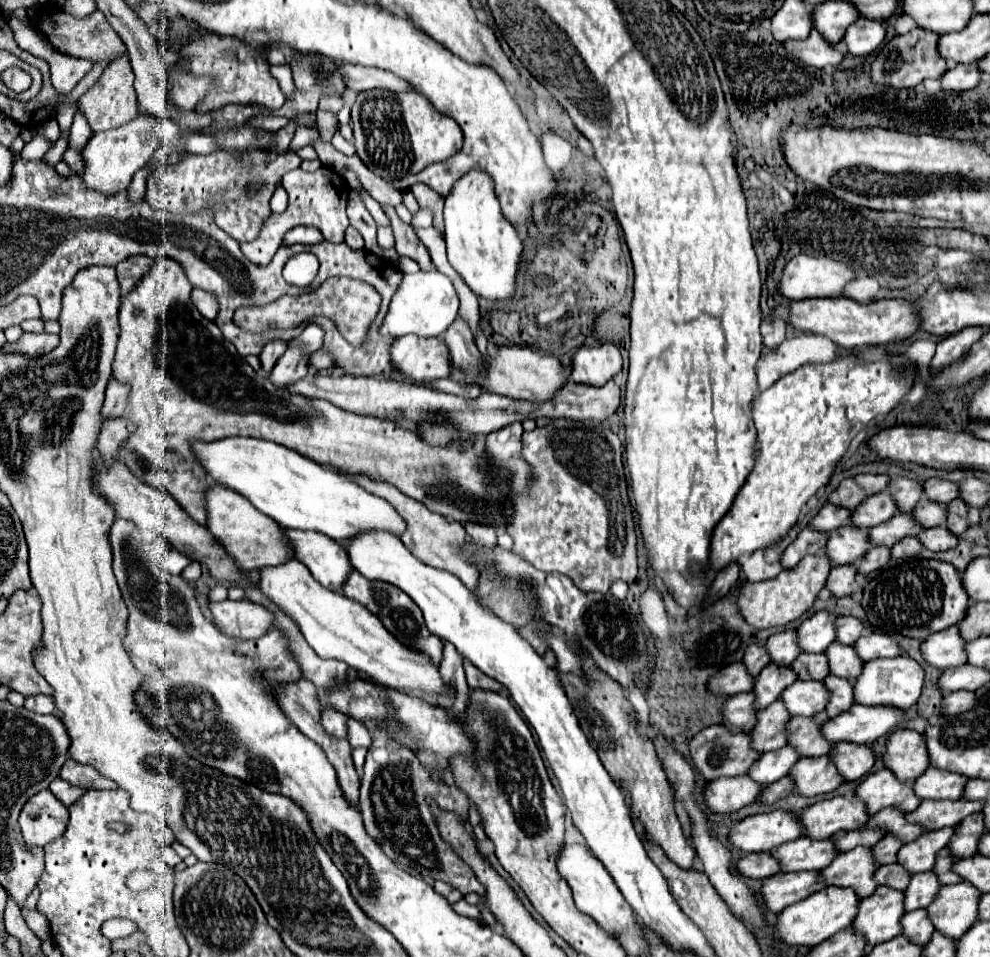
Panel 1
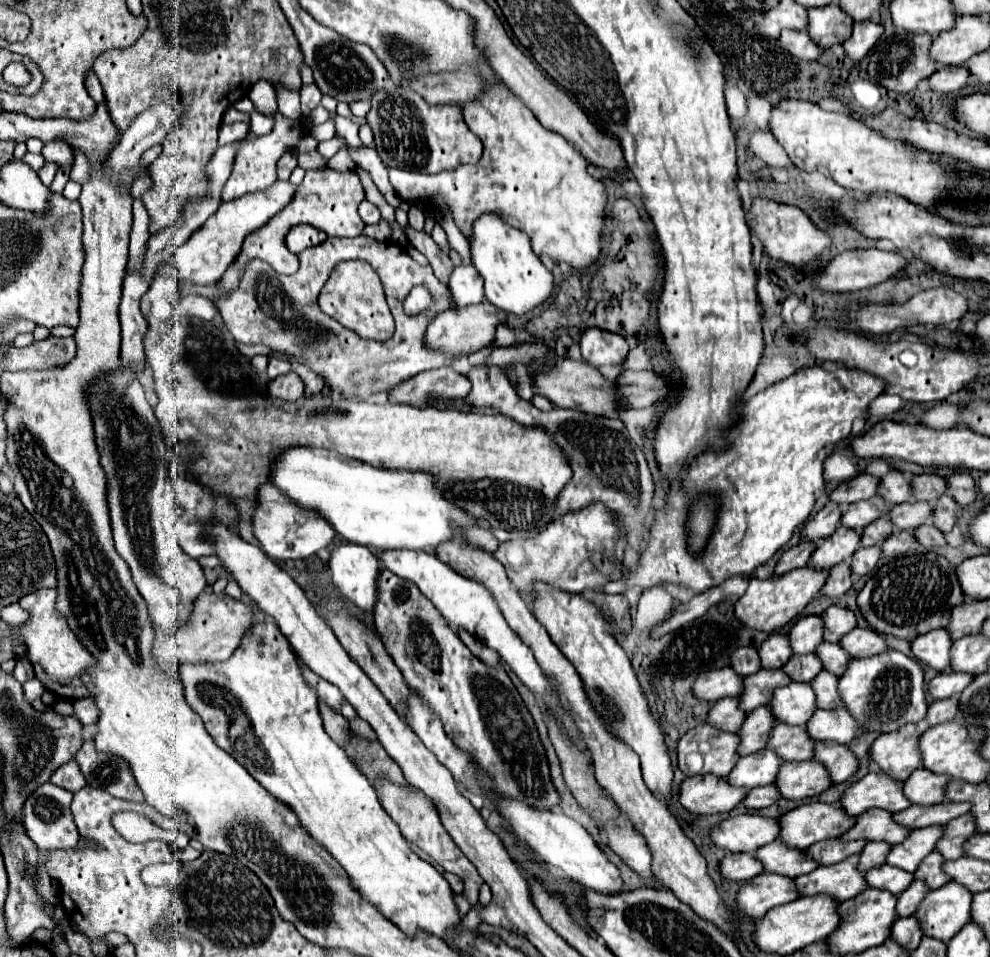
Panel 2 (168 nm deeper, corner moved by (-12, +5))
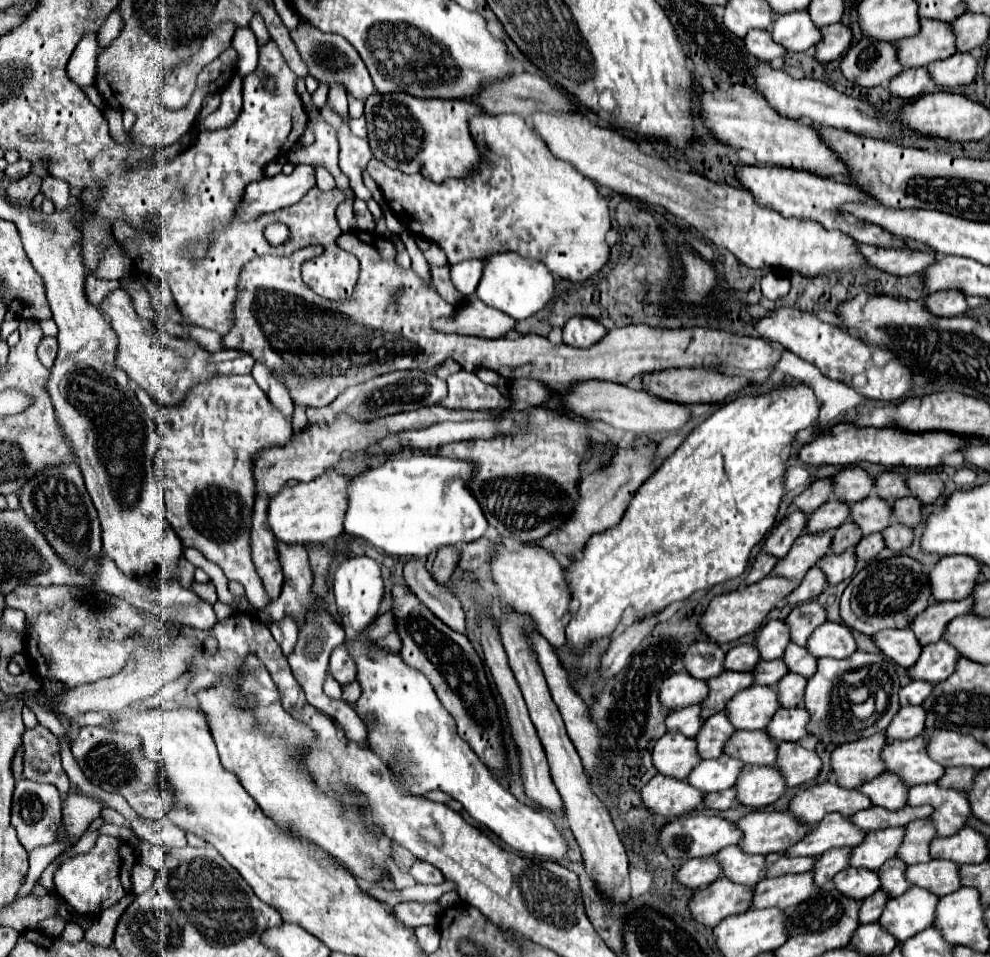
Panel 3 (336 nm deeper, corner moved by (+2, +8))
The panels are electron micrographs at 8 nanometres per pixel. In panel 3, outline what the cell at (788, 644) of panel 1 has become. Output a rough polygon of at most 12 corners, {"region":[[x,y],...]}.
{"region":[[736,645],[726,669],[752,671],[760,655],[754,645]]}

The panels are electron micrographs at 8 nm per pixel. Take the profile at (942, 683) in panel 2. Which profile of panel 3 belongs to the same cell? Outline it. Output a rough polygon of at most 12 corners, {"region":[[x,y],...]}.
{"region":[[910,681],[900,691],[900,705],[920,705],[934,683]]}

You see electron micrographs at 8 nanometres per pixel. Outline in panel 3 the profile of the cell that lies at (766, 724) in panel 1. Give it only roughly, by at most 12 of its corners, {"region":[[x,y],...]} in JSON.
{"region":[[726,711],[706,719],[696,737],[702,759],[724,755],[736,729]]}

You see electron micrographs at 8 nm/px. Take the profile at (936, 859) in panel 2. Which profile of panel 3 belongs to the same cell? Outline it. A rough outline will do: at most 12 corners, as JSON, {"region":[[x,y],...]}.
{"region":[[890,859],[878,869],[882,889],[898,897],[910,889],[906,863]]}

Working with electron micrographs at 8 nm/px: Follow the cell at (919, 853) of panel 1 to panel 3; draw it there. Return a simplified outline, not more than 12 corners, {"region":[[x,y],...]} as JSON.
{"region":[[904,827],[870,831],[850,865],[876,871],[896,857]]}

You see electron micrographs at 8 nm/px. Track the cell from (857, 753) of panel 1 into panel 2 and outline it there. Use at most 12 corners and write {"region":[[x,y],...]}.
{"region":[[816,742],[814,760],[834,784],[858,770],[844,744]]}

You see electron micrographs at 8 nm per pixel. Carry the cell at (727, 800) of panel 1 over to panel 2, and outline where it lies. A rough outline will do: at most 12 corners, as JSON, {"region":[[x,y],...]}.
{"region":[[704,774],[680,784],[688,812],[730,812],[746,796],[724,778]]}

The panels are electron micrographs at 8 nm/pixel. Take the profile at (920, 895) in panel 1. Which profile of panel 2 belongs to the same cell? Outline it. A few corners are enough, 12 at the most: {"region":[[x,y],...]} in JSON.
{"region":[[914,880],[898,894],[896,916],[912,916],[928,894],[924,882]]}

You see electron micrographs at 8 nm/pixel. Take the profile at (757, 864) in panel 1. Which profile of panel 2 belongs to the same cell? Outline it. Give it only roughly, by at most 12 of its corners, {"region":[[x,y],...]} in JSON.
{"region":[[728,852],[720,876],[746,882],[762,872],[752,854]]}

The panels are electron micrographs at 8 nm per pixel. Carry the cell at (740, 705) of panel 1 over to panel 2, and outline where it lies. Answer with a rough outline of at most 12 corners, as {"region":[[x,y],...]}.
{"region":[[722,698],[708,712],[708,724],[736,732],[746,712],[738,698]]}

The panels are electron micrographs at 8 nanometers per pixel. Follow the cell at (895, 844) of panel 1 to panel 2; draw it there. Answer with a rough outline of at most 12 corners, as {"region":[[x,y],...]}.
{"region":[[868,842],[858,870],[882,866],[890,852],[886,842]]}

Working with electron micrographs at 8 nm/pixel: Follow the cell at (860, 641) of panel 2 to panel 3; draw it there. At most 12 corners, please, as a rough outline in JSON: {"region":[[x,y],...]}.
{"region":[[826,621],[806,649],[814,657],[846,659],[858,647],[844,623]]}

